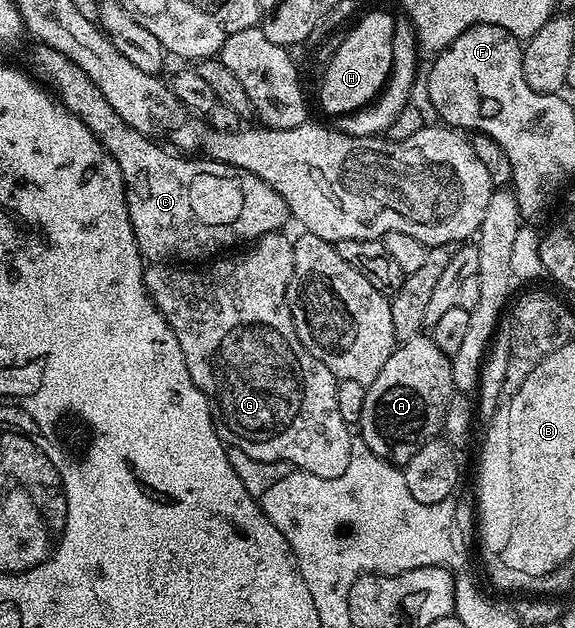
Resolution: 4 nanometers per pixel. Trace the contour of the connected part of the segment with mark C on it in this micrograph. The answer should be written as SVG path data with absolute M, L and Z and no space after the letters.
M35 43L32 46L30 68L36 74L39 72L48 86L55 85L54 92L58 100L70 103L71 112L81 118L89 131L93 131L95 138L103 144L105 152L117 163L125 187L133 235L140 253L148 262L199 263L204 259L214 258L220 251L230 250L235 247L230 245L235 245L238 241L254 243L267 233L278 233L284 228L283 224L289 221L285 199L281 199L281 195L277 195L277 191L273 191L269 183L249 171L231 173L231 165L228 169L219 169L223 177L219 177L219 185L215 185L215 173L211 173L211 169L215 169L215 161L210 159L203 165L151 165L152 138L141 131L131 133L133 127L129 127L129 123L125 123L125 119L121 119L121 115L117 115L113 107L109 107L97 83L93 83L93 79L89 79L89 75L85 75L85 71L81 71L81 67L73 63L73 59L61 55L61 51L53 51L47 45Z

